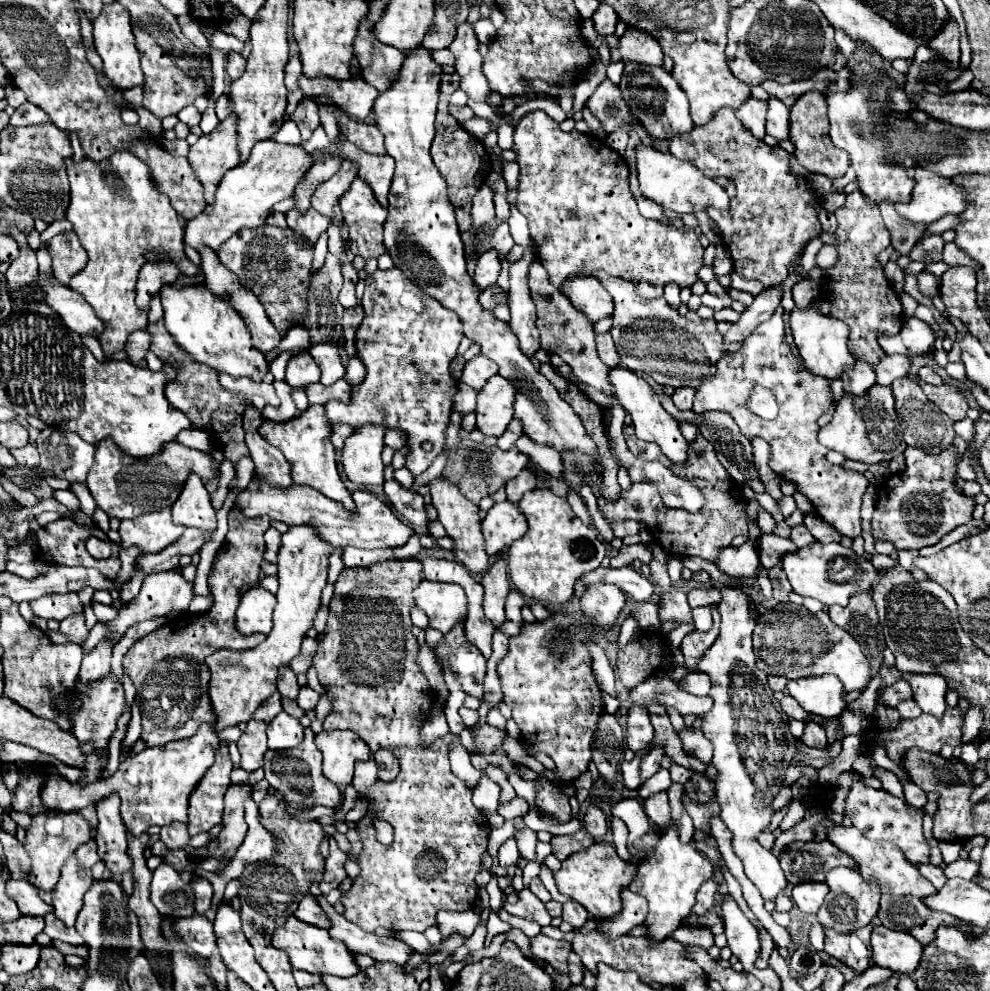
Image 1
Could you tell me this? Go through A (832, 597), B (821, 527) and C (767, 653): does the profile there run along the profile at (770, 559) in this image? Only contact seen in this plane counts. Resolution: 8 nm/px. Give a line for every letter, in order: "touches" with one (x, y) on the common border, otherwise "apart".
A: touches (788, 553)
B: apart
C: apart

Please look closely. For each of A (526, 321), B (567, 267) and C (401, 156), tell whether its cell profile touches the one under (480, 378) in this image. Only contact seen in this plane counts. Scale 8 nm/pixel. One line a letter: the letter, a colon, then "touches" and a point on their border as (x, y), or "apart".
A: apart
B: apart
C: touches (491, 360)

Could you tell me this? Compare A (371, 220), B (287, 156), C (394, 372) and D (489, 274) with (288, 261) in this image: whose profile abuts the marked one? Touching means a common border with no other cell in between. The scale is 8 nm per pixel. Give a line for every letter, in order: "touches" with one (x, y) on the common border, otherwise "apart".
A: apart
B: touches (239, 231)
C: apart
D: apart

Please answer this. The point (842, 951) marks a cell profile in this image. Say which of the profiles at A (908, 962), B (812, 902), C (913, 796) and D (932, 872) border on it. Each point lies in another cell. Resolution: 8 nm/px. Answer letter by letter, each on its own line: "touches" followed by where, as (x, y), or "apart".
A: touches (870, 943)
B: apart
C: apart
D: apart

